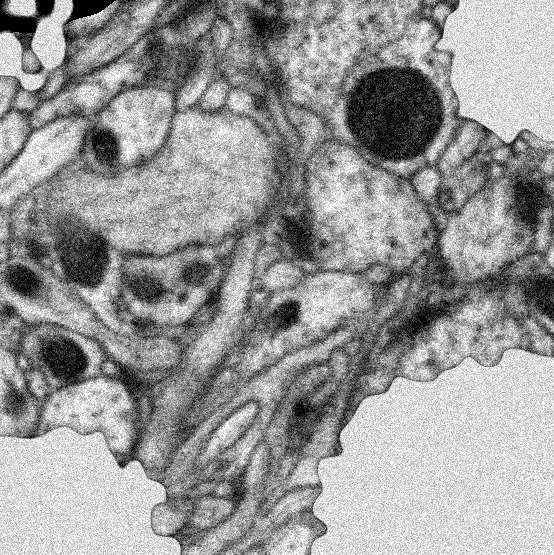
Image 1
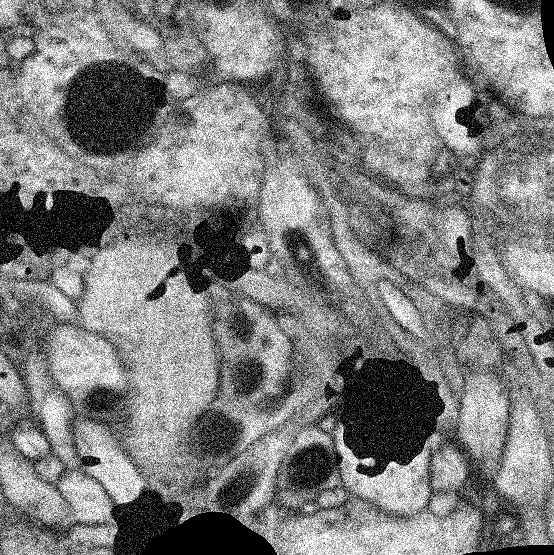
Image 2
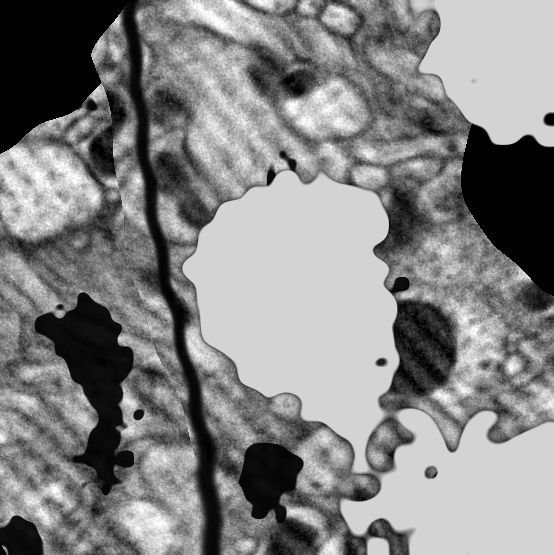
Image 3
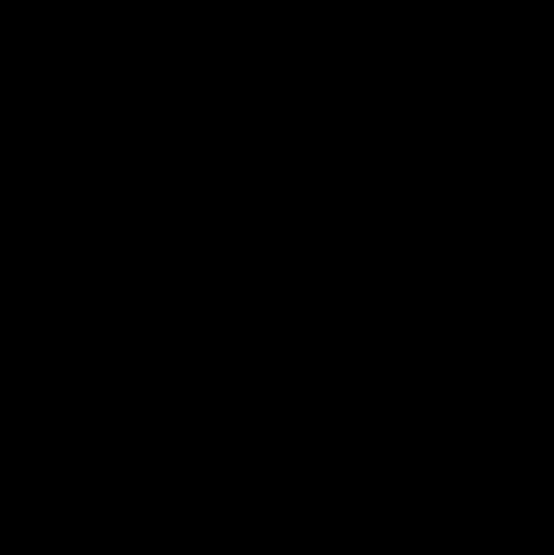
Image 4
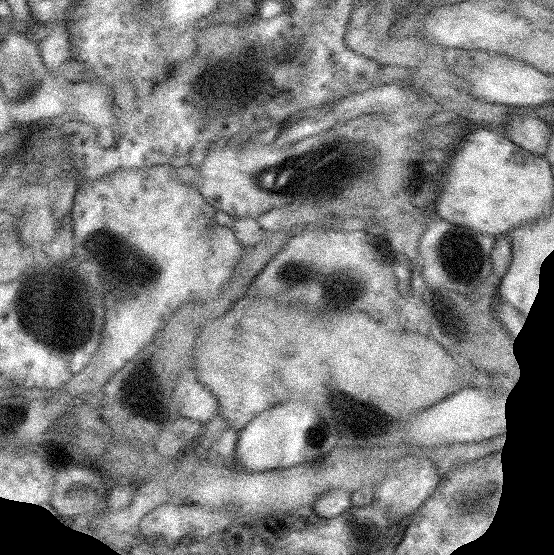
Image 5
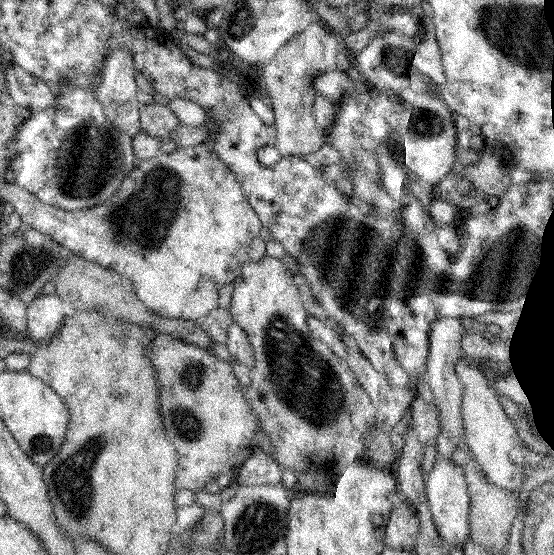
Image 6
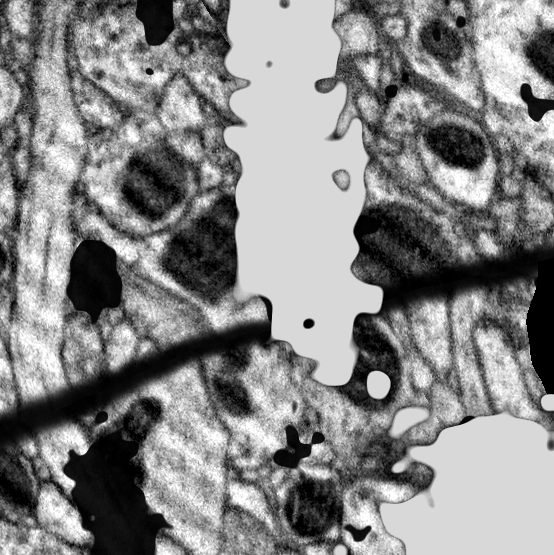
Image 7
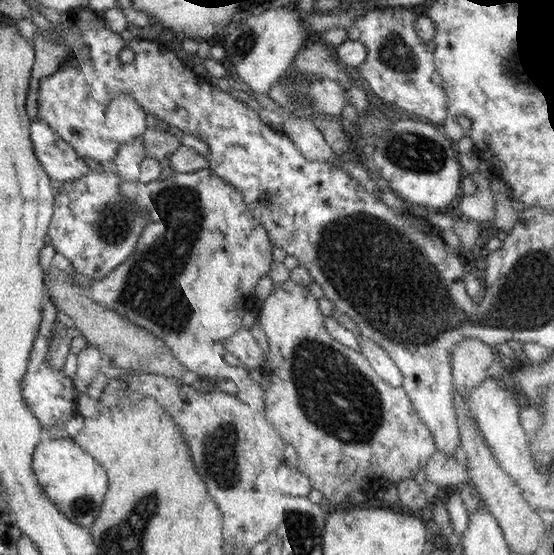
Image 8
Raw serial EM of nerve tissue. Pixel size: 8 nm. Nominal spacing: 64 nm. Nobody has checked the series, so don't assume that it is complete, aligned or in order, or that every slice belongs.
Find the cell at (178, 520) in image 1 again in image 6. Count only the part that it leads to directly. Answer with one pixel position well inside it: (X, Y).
(447, 491)

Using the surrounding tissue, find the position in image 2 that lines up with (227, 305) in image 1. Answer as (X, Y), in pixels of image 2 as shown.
(279, 298)

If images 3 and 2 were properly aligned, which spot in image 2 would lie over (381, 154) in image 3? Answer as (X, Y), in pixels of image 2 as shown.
(48, 296)

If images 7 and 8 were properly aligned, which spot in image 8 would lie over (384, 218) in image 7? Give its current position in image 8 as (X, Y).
(352, 230)

